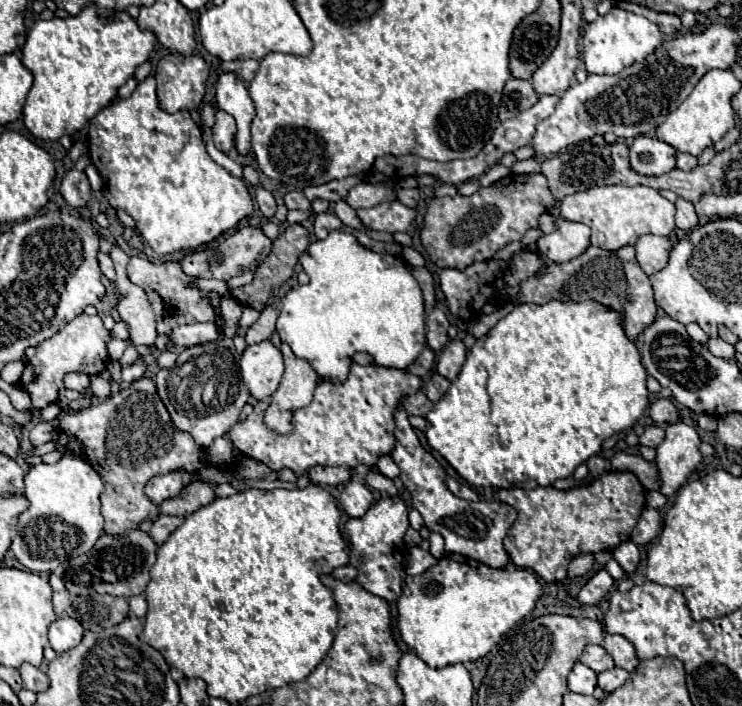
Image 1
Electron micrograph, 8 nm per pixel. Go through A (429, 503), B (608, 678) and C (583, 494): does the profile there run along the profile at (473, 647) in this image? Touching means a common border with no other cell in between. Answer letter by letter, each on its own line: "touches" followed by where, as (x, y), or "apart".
A: touches (477, 560)
B: apart
C: touches (525, 568)

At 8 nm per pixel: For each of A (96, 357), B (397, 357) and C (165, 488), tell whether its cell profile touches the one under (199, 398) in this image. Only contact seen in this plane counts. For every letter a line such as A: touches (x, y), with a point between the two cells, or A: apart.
A: apart
B: apart
C: apart

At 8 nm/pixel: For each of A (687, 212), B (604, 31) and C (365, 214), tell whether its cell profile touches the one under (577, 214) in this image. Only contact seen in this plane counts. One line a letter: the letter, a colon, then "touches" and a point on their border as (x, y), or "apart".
A: touches (674, 216)
B: apart
C: apart

